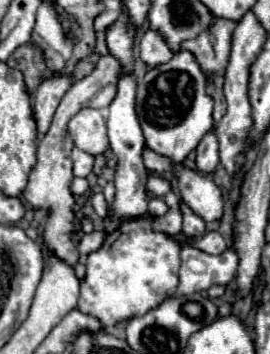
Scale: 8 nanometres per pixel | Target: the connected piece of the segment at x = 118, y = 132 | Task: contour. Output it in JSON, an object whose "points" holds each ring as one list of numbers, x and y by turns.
{"points":[[126,75,118,81,118,95,114,103,110,105,108,113,108,139,110,139,110,149,118,157,118,167,116,167,116,177,114,177,114,187,116,187,116,199,114,199,114,213,116,215,132,215,132,217,142,217,148,211,148,199,146,199,146,167,144,167,144,137,142,129,134,111,134,97,136,97,136,83,134,75]]}

